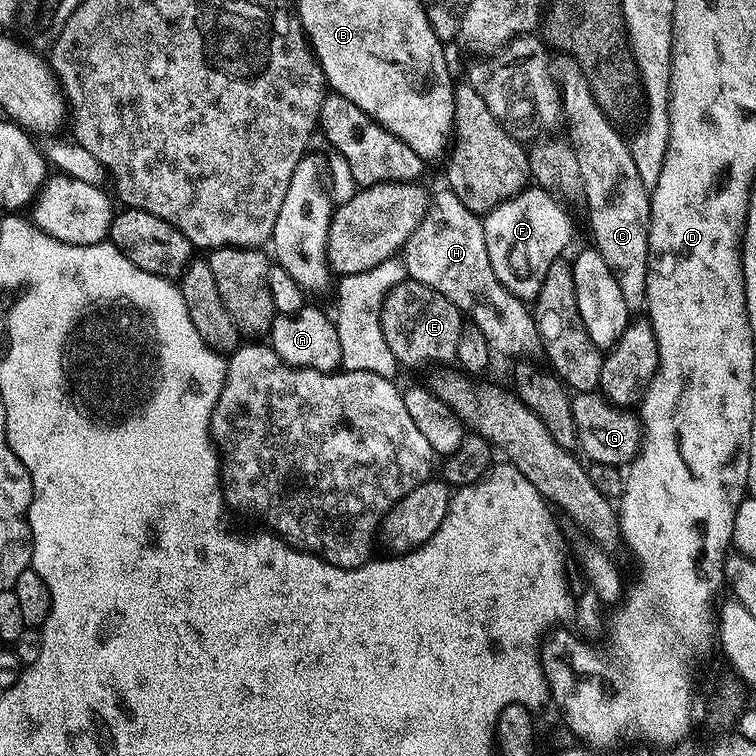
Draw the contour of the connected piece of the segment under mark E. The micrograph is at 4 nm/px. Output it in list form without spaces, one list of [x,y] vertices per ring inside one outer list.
[[[407,278],[396,285],[385,297],[381,310],[382,333],[393,351],[394,358],[405,369],[420,368],[423,364],[448,364],[461,355],[460,331],[464,324],[460,321],[461,309],[454,306],[438,290],[422,282]]]

